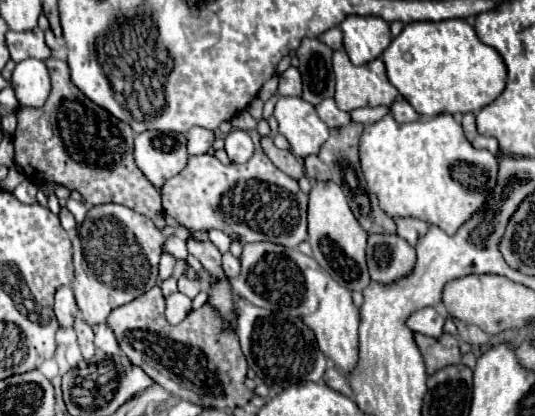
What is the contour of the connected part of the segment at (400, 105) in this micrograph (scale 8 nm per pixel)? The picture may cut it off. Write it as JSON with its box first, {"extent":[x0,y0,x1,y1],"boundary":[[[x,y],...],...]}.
{"extent":[390,101,418,123],"boundary":[[[394,101],[390,105],[390,115],[396,119],[396,123],[406,123],[406,121],[416,121],[418,113],[408,105],[408,101]]]}

